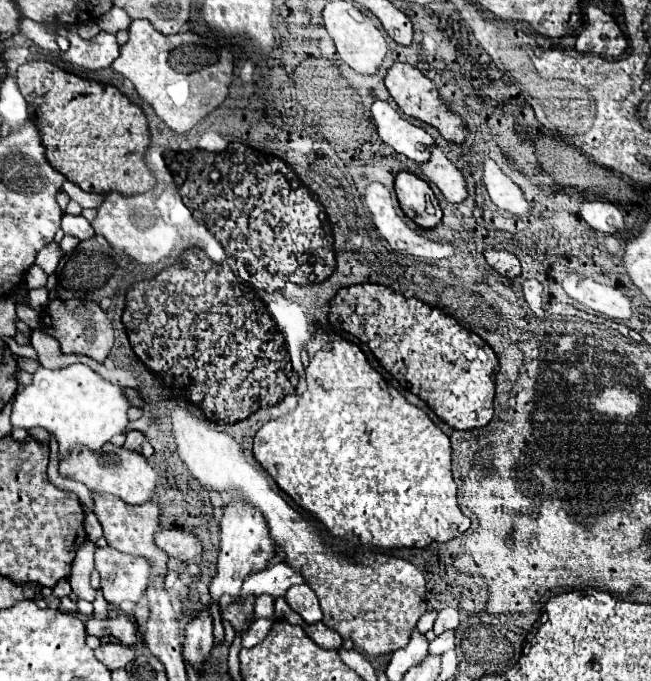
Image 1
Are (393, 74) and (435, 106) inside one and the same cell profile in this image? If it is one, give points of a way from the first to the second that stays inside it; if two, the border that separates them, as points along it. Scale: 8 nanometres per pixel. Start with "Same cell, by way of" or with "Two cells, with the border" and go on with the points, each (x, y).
Same cell, by way of (430, 100)

